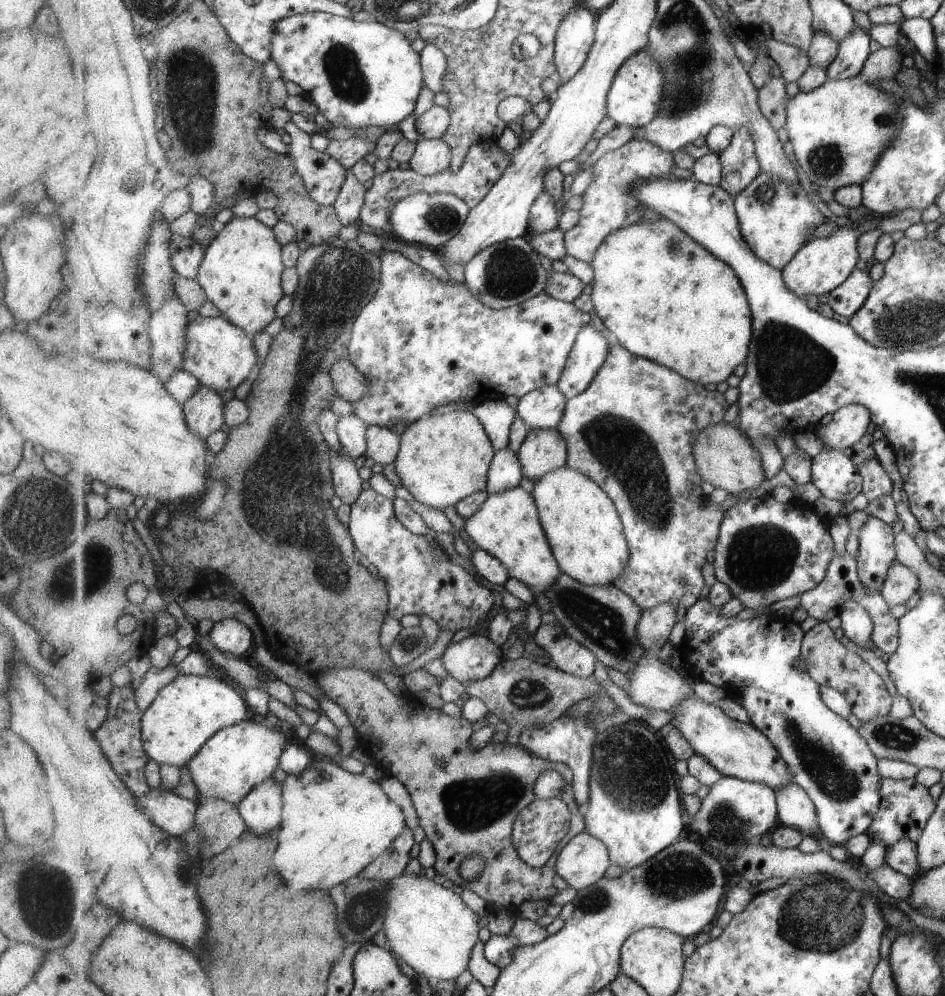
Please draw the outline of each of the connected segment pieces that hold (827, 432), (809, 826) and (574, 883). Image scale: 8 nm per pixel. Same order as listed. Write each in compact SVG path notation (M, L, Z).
M849 404L835 413L831 424L823 428L816 427L817 434L823 438L827 448L843 452L860 442L859 440L867 434L869 426L873 423L872 418L873 414L867 406Z
M789 782L776 792L779 823L798 829L805 837L817 838L823 851L829 850L833 844L819 830L817 808L807 790L795 782Z
M583 832L564 843L556 870L570 887L579 891L602 880L612 864L609 846Z

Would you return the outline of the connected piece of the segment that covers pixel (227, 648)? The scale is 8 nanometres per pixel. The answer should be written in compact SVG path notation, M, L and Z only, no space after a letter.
M231 616L214 624L207 634L214 646L227 656L245 656L254 647L255 636L251 628Z

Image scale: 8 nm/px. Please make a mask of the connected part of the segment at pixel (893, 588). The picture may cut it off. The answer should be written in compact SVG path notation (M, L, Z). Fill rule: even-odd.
M894 562L886 573L886 580L880 591L883 600L889 604L889 609L898 604L904 604L905 600L919 590L917 572Z

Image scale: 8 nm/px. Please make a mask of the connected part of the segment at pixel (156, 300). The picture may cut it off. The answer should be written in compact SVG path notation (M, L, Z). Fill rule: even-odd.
M154 220L153 232L151 232L151 240L149 240L149 248L147 248L147 256L143 256L143 270L145 270L145 278L143 278L143 292L147 296L147 304L153 314L163 307L163 304L175 296L175 286L173 286L173 278L175 278L175 268L171 264L171 226L169 221Z

